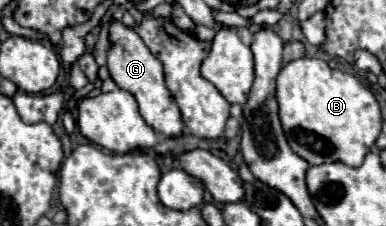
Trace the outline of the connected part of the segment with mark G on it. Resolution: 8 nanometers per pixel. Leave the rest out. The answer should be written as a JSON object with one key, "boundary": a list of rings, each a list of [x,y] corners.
{"boundary":[[[112,22],[110,26],[110,42],[112,48],[108,50],[108,72],[112,80],[122,88],[134,94],[138,106],[140,106],[140,116],[148,126],[152,126],[156,132],[162,132],[168,138],[178,138],[184,130],[184,122],[180,116],[180,110],[174,102],[172,92],[166,86],[164,80],[164,66],[158,58],[152,56],[152,52],[144,46],[140,36],[132,30],[126,28],[122,22]]]}

